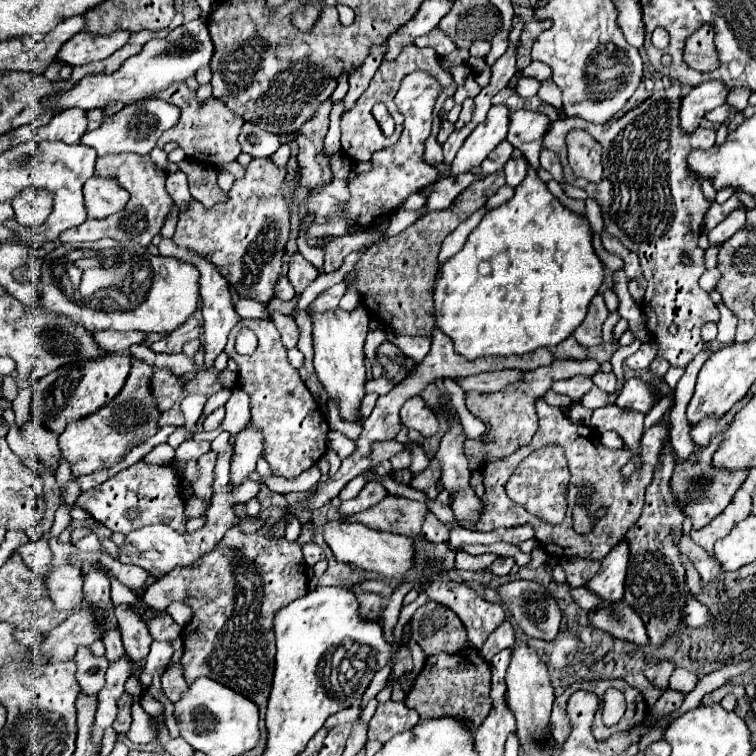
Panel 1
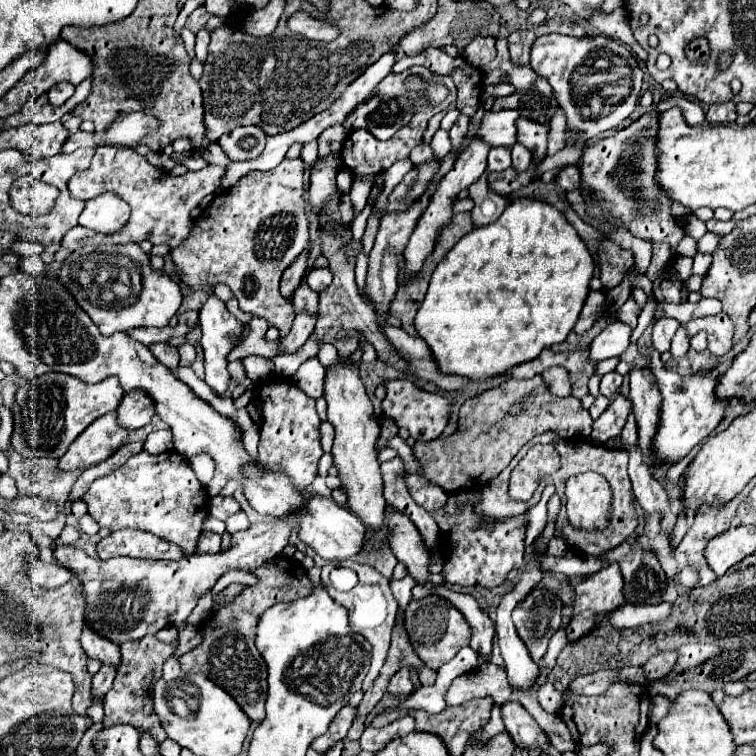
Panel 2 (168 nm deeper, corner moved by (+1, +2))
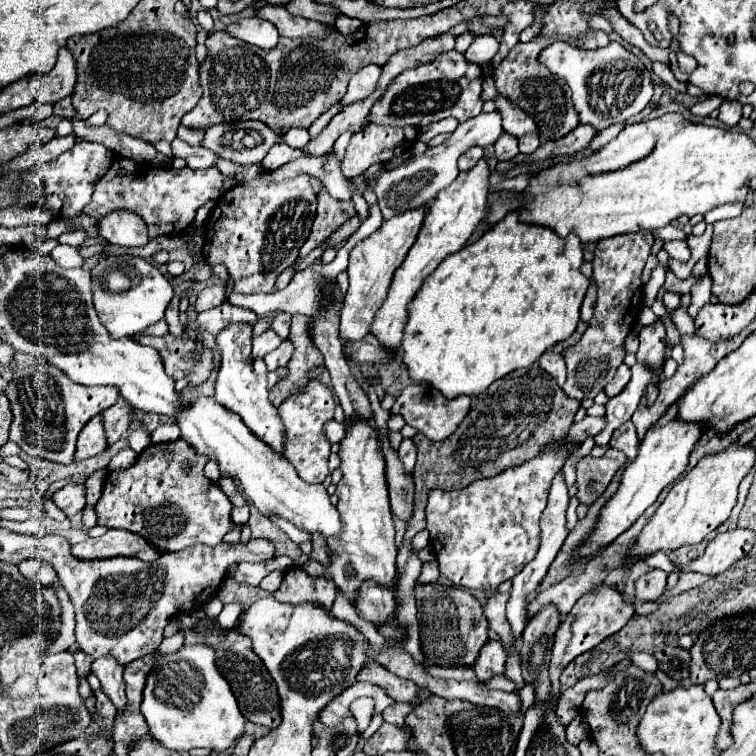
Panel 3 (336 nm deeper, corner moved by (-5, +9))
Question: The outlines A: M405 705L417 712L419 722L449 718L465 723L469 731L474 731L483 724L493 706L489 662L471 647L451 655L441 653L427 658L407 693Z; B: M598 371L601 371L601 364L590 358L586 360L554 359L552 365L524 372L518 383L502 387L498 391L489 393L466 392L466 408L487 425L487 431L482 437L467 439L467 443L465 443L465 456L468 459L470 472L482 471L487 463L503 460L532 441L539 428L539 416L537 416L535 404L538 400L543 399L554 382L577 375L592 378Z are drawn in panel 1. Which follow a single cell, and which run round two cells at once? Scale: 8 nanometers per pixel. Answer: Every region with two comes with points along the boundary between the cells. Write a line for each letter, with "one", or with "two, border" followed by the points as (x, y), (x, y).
A: one
B: one

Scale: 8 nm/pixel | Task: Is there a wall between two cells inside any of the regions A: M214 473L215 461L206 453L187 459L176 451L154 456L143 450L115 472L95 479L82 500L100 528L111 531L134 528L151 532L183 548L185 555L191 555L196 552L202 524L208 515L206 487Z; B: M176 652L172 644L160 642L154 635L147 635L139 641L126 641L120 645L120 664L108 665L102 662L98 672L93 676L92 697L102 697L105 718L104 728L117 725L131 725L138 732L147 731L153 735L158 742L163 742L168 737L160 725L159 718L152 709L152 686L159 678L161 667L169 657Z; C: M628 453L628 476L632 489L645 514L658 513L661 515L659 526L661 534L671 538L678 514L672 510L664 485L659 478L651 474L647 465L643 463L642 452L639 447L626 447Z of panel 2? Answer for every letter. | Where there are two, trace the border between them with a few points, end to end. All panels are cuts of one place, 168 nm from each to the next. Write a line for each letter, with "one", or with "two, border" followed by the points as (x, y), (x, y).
A: two, border (188, 459), (190, 469), (205, 487)
B: two, border (117, 666), (112, 685), (104, 694), (104, 697)
C: one

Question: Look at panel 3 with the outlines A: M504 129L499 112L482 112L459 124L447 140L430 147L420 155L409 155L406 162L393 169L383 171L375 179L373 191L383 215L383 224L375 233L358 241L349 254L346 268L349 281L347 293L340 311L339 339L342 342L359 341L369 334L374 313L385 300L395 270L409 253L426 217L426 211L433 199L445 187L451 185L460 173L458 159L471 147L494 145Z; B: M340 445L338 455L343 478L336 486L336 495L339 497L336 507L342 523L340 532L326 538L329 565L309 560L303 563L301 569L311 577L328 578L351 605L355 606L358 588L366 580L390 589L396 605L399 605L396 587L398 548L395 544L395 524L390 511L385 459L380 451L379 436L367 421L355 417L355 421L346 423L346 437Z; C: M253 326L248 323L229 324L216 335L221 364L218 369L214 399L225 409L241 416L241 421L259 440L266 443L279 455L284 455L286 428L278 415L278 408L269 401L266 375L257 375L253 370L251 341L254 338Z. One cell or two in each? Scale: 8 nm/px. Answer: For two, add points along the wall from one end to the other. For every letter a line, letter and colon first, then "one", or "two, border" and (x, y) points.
A: two, border (427, 206), (416, 206), (404, 210), (384, 222)
B: one
C: one

